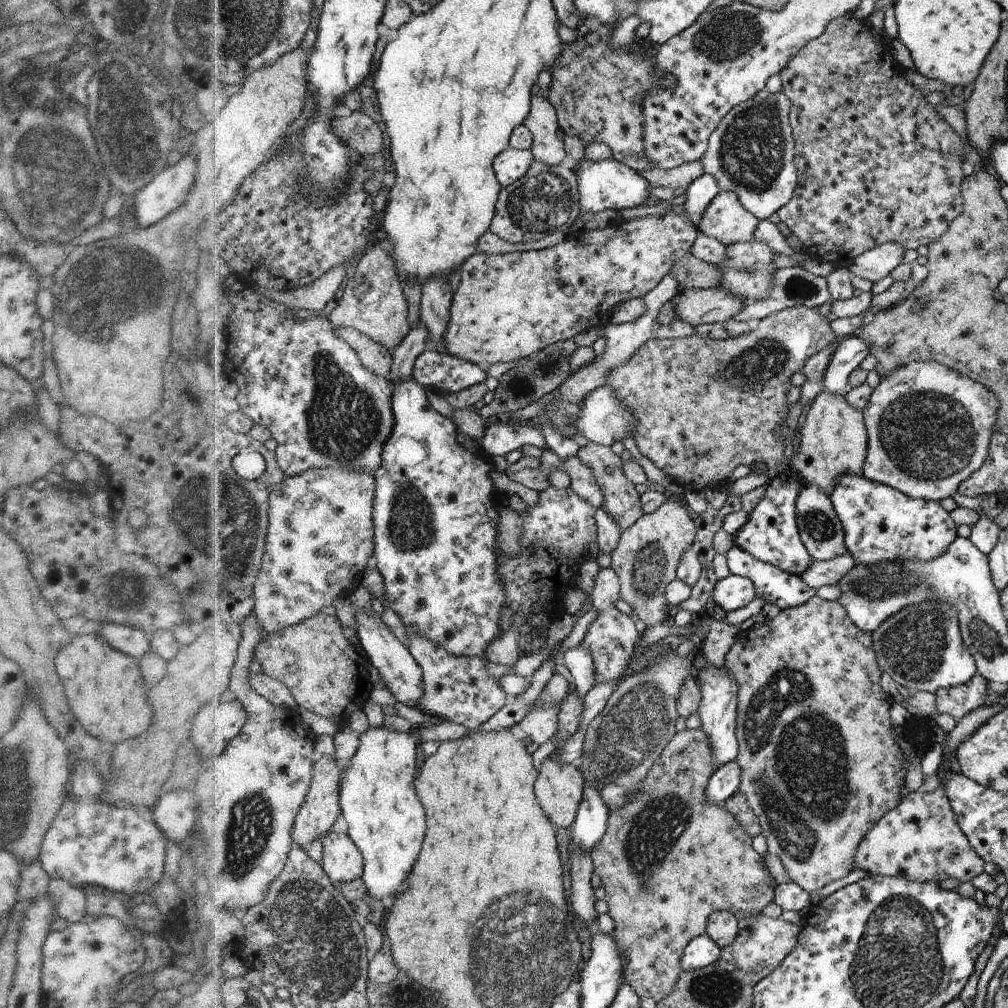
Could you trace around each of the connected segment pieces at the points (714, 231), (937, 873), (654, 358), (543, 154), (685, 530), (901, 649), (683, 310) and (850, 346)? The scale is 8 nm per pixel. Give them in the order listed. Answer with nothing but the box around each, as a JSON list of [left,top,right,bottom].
[[697,192,759,246],[854,778,985,883],[606,305,834,491],[523,96,567,166],[610,497,697,628],[872,600,978,694],[672,289,745,327],[824,334,869,394]]

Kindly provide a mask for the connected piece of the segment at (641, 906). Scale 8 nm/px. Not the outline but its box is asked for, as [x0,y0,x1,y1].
[590,728,776,1004]

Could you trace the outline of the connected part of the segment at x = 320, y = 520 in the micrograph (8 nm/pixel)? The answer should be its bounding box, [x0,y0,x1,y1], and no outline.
[255,468,377,642]

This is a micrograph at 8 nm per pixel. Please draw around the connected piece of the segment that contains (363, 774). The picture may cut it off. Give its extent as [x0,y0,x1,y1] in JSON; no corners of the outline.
[341,726,428,903]

